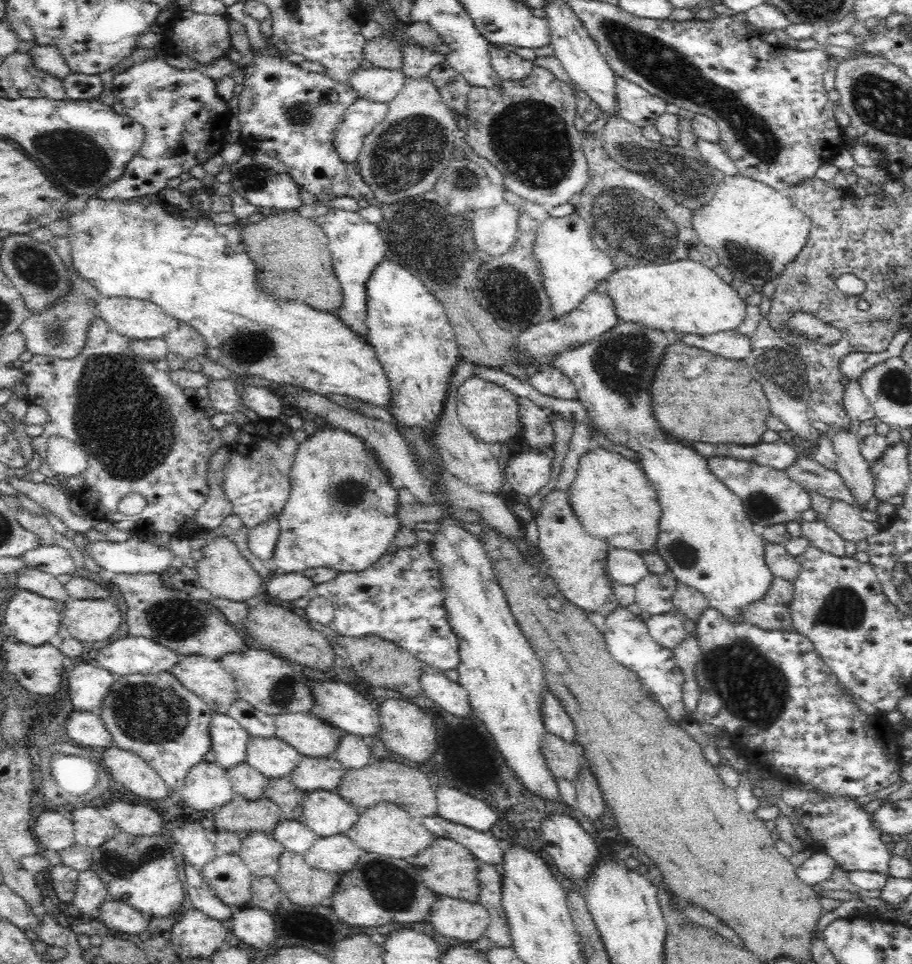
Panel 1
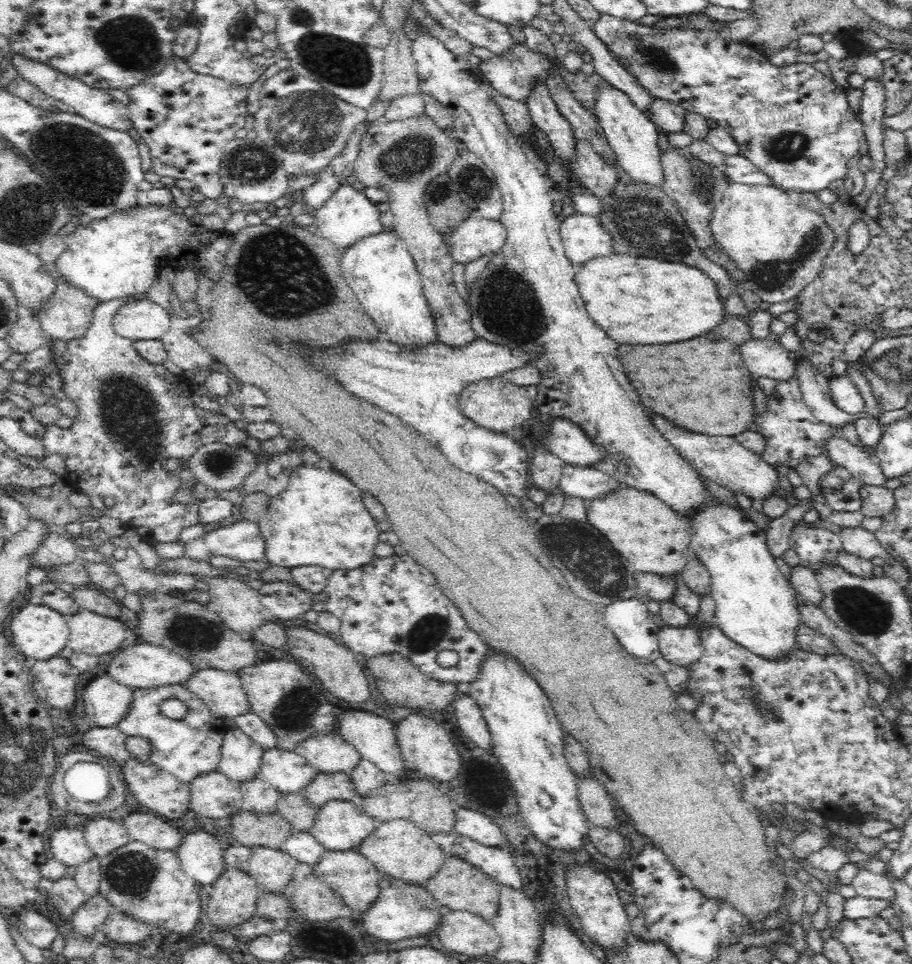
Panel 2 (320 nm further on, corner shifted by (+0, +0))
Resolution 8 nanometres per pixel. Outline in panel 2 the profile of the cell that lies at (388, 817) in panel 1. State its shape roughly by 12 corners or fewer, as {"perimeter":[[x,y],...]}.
{"perimeter":[[378,822],[358,851],[424,887],[447,856],[414,822]]}

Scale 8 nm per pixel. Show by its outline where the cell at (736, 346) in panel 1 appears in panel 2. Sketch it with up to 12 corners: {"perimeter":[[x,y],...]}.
{"perimeter":[[752,338],[736,347],[752,376],[780,383],[797,363],[776,341]]}

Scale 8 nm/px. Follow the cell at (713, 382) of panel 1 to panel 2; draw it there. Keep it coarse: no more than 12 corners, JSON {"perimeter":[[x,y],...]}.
{"perimeter":[[718,334],[620,346],[642,404],[734,437],[755,417],[752,374]]}

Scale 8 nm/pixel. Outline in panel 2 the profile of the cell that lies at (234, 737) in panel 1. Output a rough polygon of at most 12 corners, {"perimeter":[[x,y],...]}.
{"perimeter":[[240,729],[223,736],[217,771],[252,780],[265,749]]}

